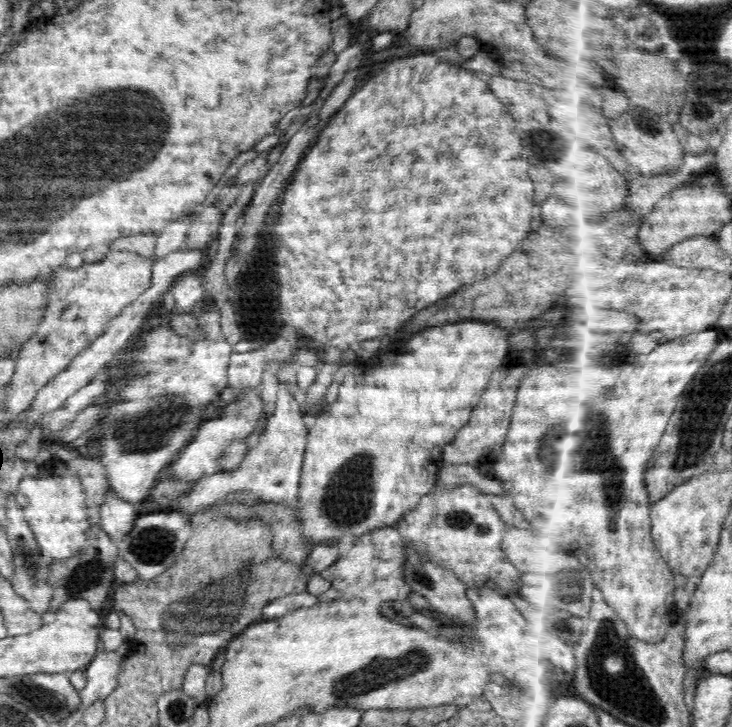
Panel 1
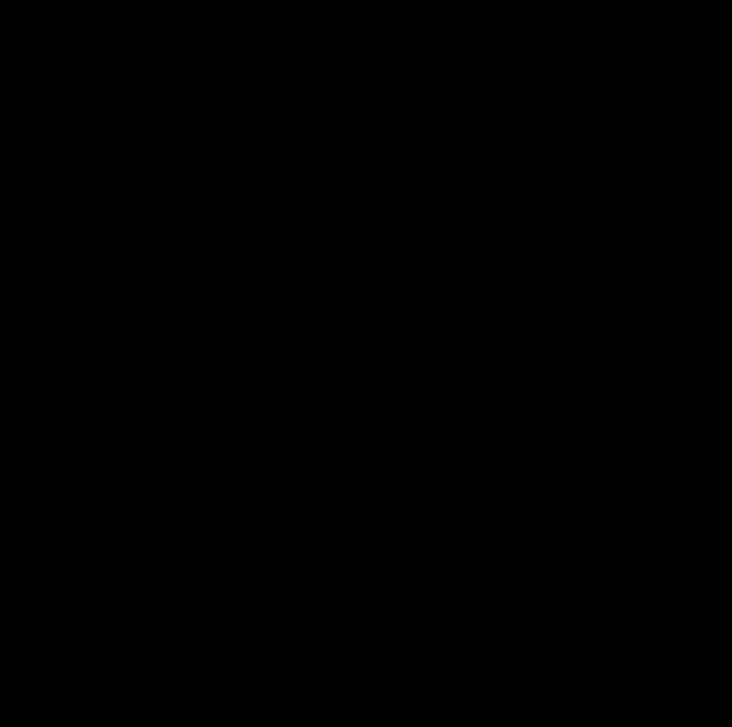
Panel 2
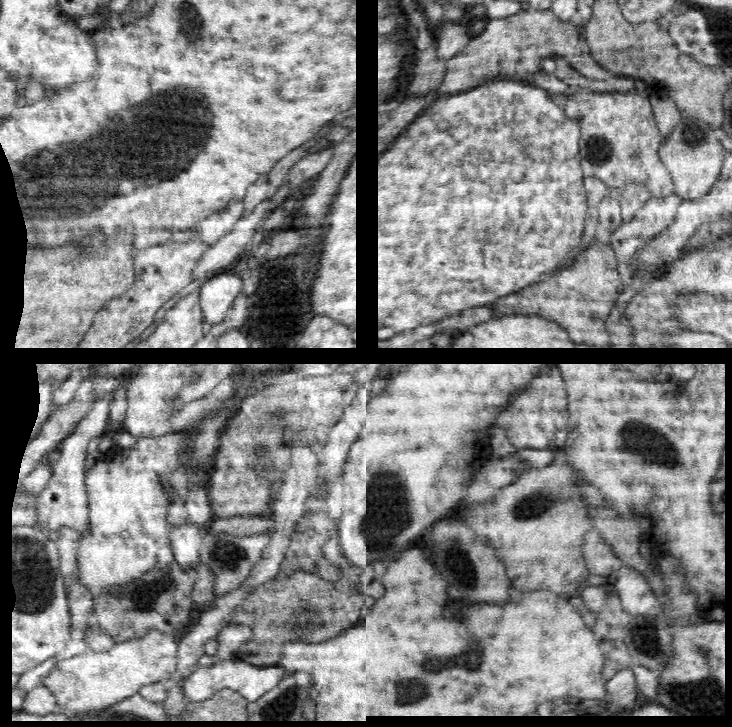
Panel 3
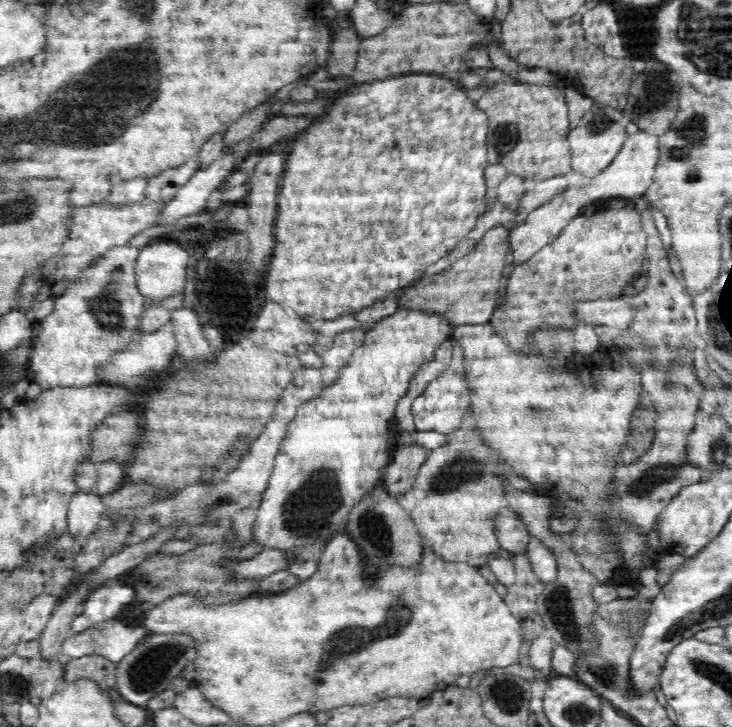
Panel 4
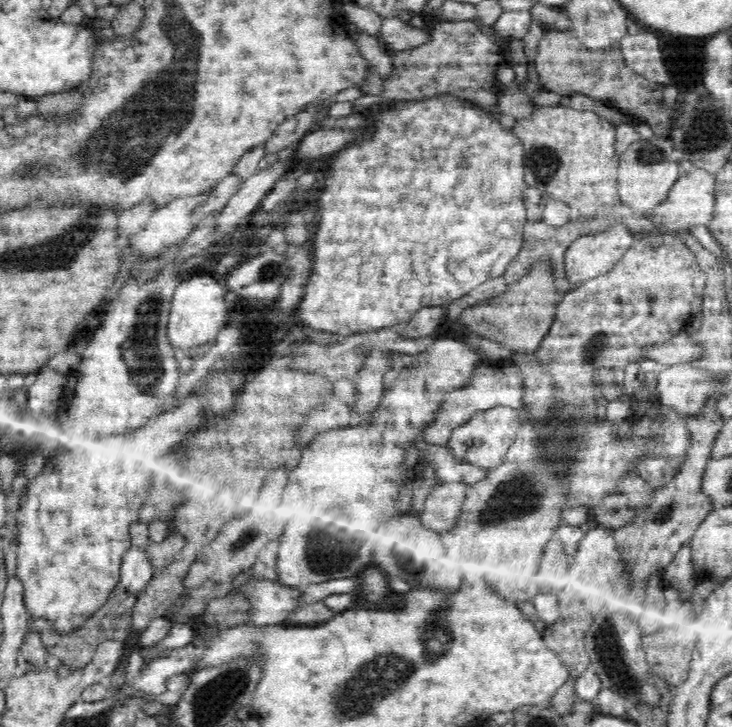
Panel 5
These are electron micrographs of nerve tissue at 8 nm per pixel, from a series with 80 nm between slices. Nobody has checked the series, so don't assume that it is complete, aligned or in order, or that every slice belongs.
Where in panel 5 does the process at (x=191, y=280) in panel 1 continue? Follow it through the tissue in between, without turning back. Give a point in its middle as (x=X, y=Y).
(x=199, y=310)

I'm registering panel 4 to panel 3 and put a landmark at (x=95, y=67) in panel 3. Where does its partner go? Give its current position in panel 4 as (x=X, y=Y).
(x=30, y=39)

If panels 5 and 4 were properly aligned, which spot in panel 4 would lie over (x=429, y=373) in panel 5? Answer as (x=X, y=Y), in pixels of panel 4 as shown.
(x=390, y=349)

